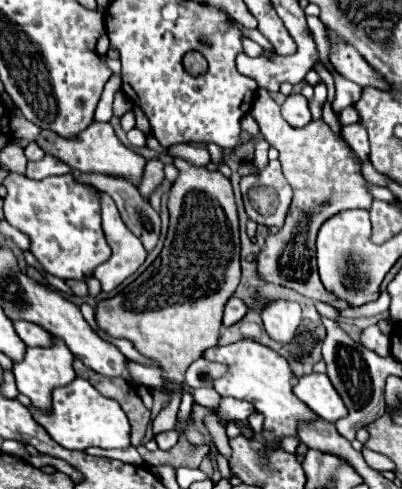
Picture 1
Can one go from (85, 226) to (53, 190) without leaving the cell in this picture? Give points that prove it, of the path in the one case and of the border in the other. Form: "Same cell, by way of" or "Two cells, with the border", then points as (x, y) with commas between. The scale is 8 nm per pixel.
Same cell, by way of (76, 202)

